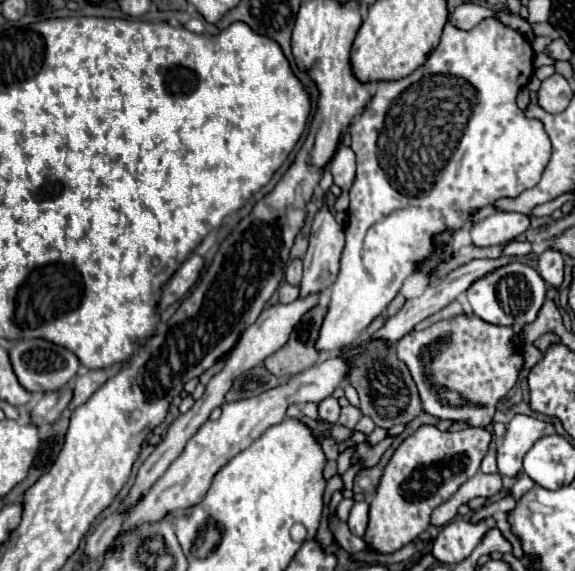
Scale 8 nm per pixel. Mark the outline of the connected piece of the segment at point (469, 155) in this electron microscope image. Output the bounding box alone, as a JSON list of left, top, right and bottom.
[315,17,551,353]

